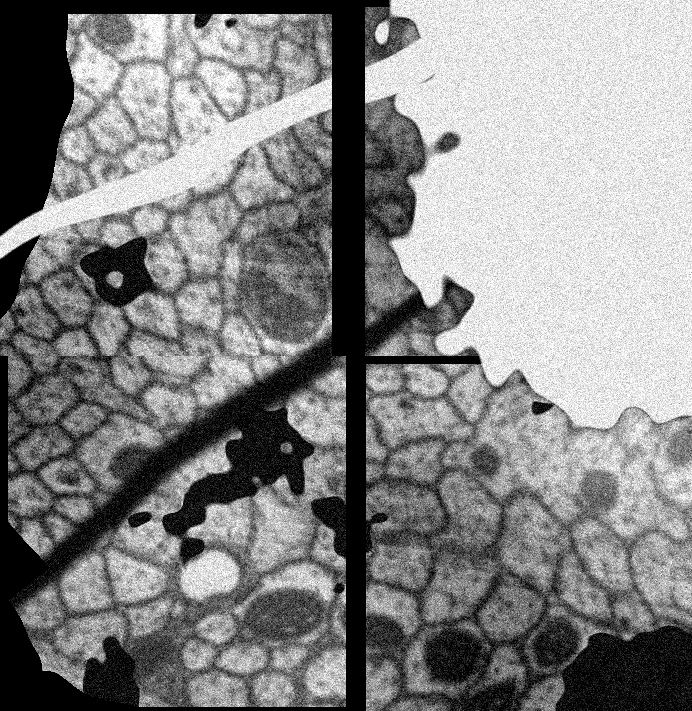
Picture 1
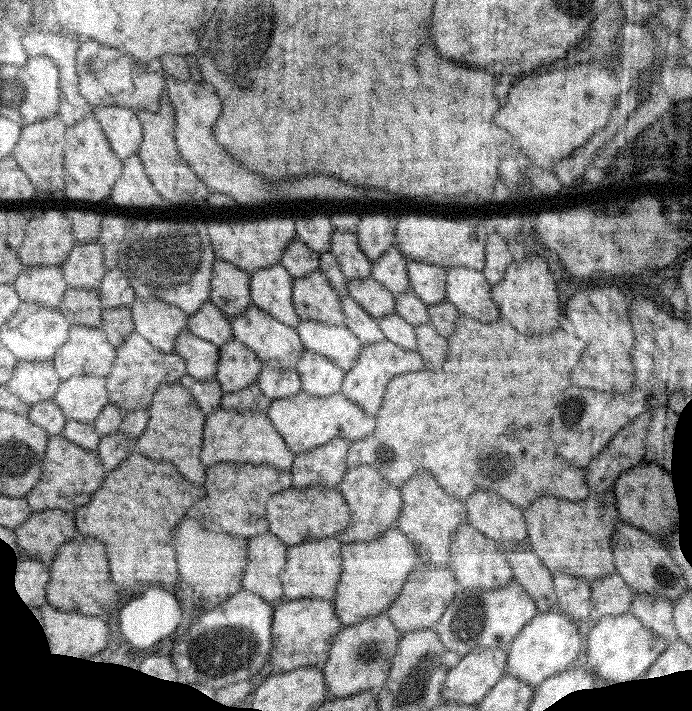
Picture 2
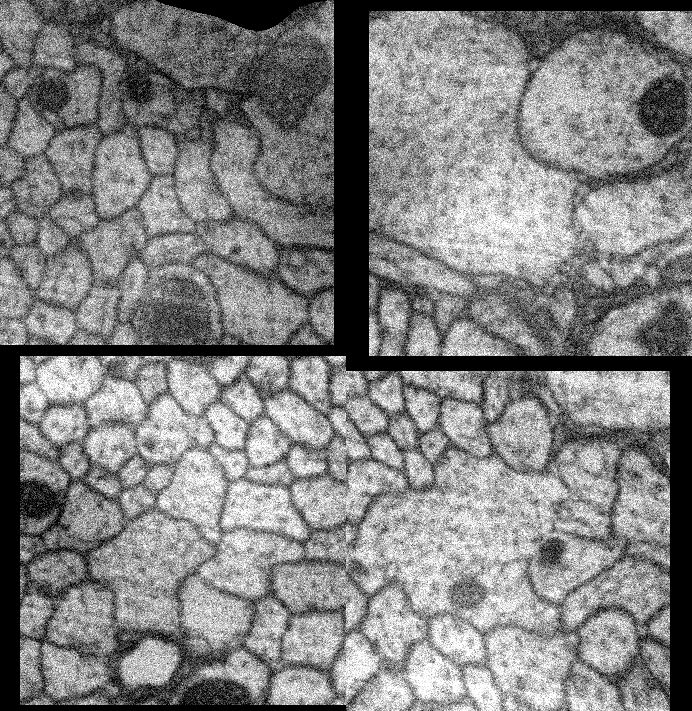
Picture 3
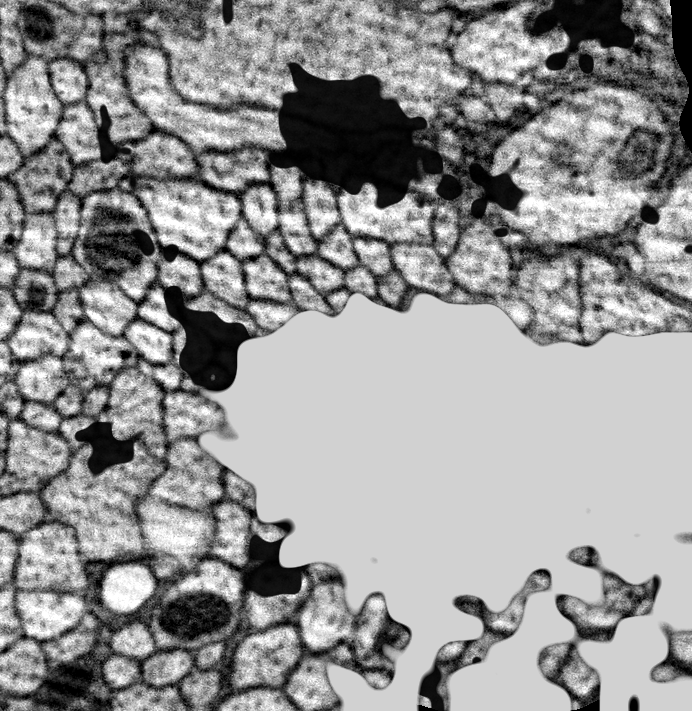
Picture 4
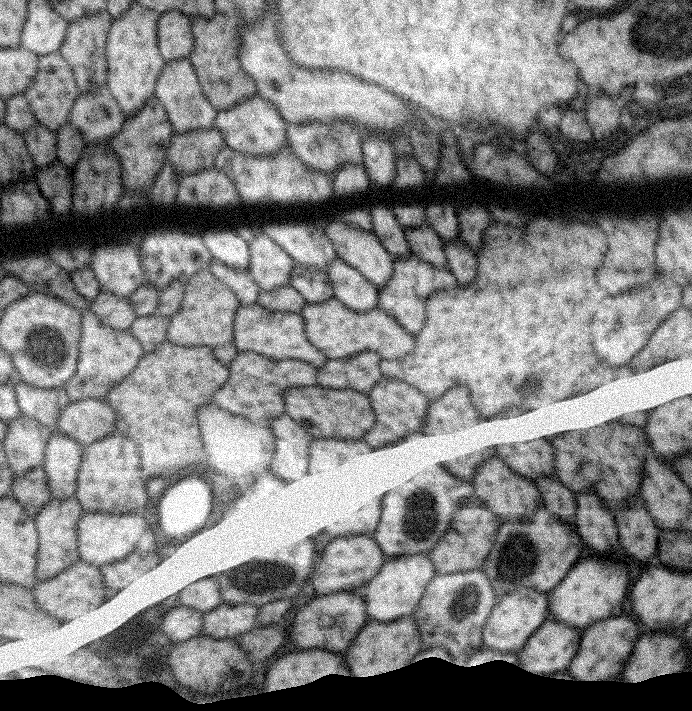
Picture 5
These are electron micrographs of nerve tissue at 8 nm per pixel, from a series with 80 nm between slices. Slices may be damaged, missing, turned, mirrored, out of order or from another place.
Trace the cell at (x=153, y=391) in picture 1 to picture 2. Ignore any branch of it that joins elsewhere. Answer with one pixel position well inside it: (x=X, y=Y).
(x=35, y=382)

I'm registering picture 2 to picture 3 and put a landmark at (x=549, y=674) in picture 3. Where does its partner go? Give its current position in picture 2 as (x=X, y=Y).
(x=589, y=532)

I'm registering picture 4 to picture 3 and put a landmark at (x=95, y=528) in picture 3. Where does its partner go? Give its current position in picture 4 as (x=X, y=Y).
(x=41, y=469)

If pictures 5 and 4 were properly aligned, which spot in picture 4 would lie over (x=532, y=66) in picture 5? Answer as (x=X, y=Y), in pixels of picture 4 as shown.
(x=429, y=68)

